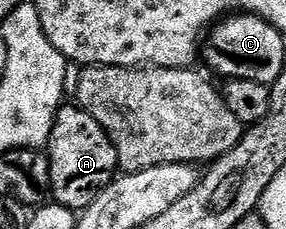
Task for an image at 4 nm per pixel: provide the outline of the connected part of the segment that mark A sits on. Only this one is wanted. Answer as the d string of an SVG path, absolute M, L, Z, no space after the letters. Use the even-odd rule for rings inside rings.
M63 104L58 108L58 115L50 133L48 157L52 184L50 193L57 205L75 212L86 210L100 196L100 192L113 182L119 173L118 157L112 140L96 124L96 120L77 104Z

